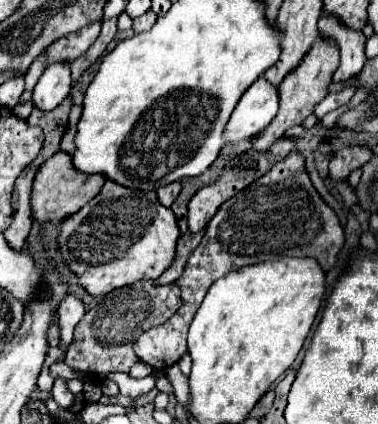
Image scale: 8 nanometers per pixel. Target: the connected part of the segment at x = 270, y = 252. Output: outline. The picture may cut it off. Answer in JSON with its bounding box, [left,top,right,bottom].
[134,151,344,369]

